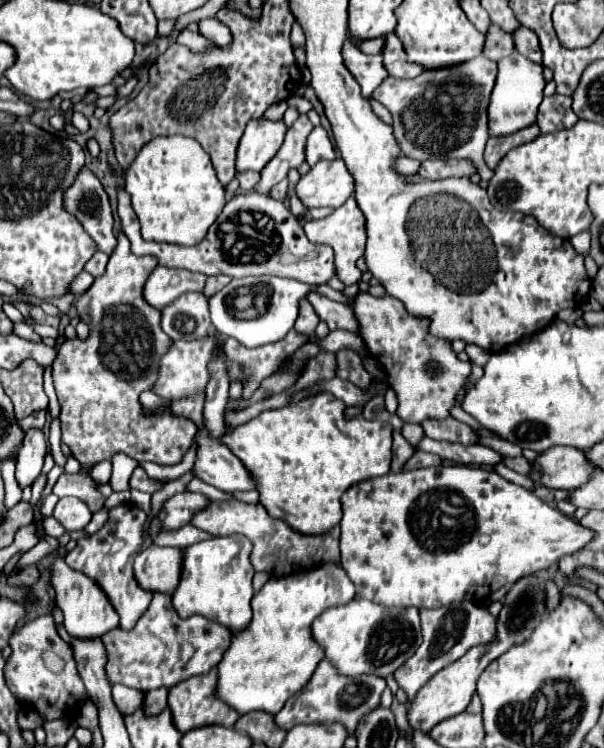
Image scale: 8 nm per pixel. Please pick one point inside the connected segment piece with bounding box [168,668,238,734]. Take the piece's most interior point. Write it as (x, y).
(192, 703)

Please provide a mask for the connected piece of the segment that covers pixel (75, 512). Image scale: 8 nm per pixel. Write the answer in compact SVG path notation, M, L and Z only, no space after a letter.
M60 498L52 516L66 528L66 532L72 532L84 530L92 518L92 512L80 498Z

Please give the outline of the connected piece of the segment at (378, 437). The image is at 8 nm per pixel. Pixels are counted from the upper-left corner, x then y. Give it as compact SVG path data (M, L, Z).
M326 392L312 394L286 408L264 410L250 422L232 428L221 441L256 476L260 502L268 514L288 522L294 530L302 530L302 534L324 534L334 528L340 522L340 496L358 482L388 474L392 460L392 426L382 420L364 420L364 416L346 418L344 402Z

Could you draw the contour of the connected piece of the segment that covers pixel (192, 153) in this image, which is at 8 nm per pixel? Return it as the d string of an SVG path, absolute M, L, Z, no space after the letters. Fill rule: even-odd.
M186 136L152 138L124 174L124 190L132 198L144 240L192 246L198 244L226 204L224 186L214 174L210 156Z

